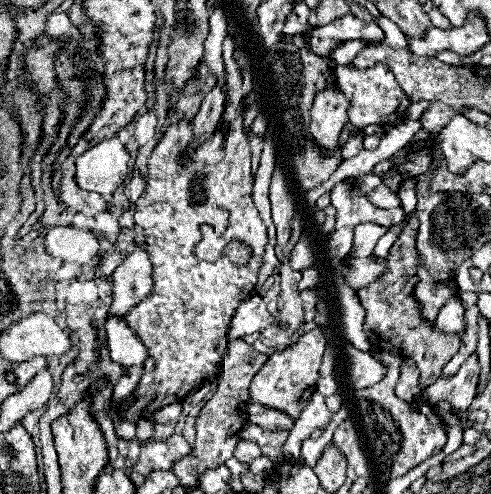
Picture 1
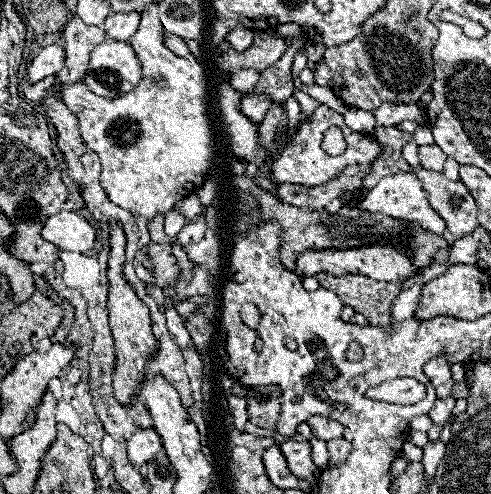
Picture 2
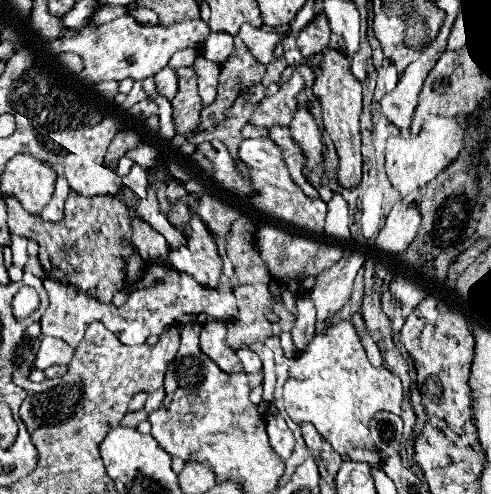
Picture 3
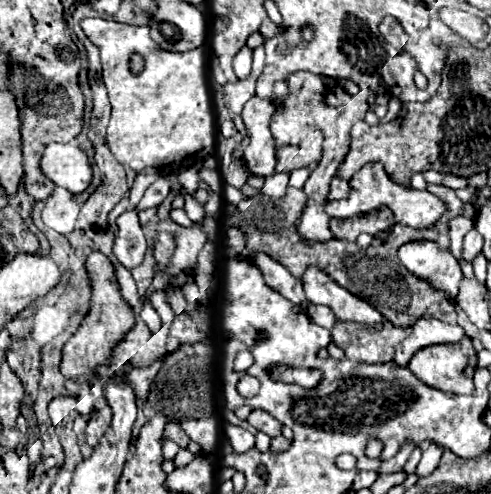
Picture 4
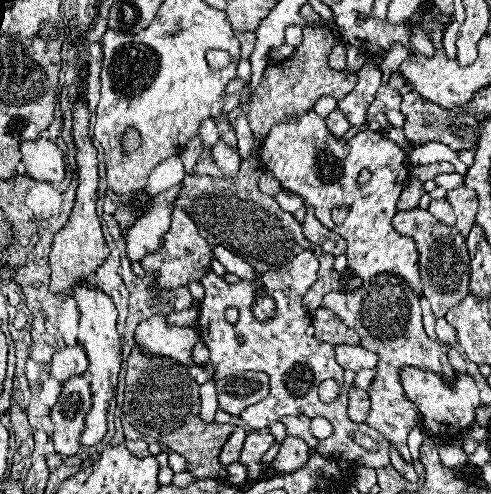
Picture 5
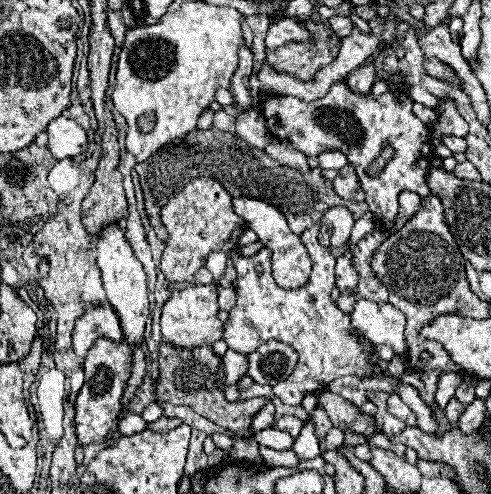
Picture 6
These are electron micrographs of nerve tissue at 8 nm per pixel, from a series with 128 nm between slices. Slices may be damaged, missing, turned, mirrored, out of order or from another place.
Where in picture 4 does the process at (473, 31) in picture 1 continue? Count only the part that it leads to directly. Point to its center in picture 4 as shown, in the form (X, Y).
(347, 13)

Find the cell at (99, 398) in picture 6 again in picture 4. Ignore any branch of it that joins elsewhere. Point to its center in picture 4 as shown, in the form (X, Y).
(95, 431)

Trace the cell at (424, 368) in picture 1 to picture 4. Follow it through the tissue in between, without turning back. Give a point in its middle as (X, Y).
(376, 274)

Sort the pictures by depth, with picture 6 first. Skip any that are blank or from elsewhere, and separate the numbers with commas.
6, 5, 2, 4, 3, 1

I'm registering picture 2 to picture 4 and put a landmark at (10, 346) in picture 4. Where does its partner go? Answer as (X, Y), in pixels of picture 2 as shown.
(75, 416)

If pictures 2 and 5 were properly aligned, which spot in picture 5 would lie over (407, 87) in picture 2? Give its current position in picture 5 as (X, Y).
(461, 153)

